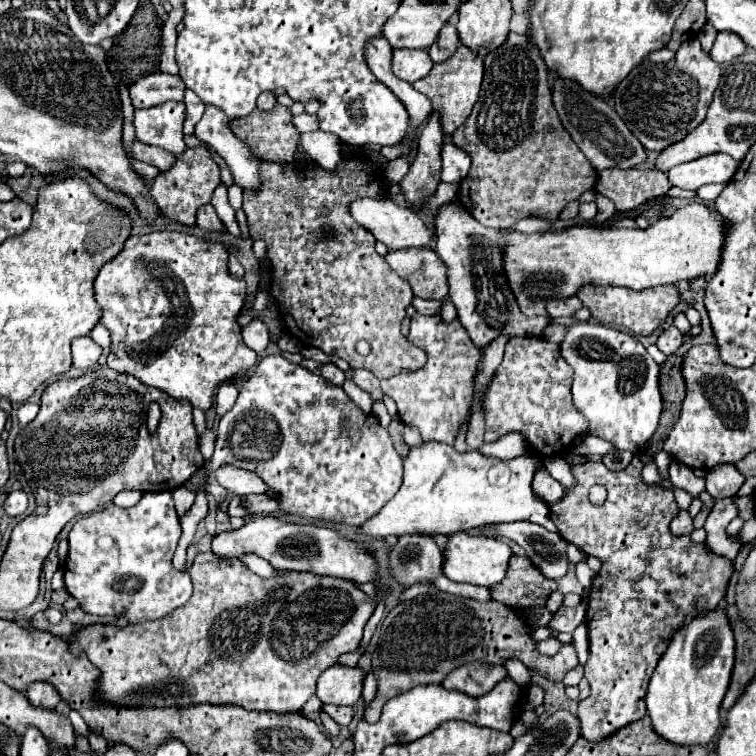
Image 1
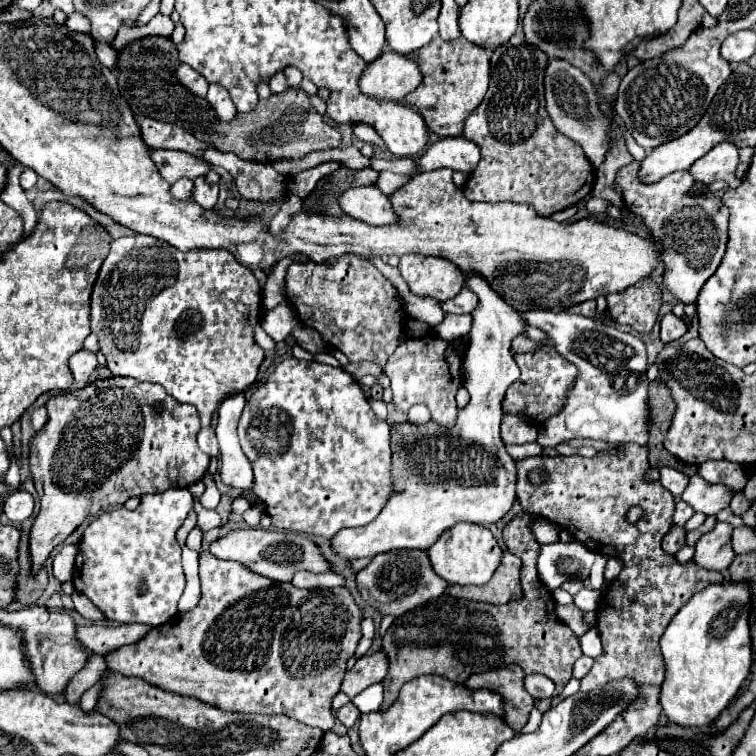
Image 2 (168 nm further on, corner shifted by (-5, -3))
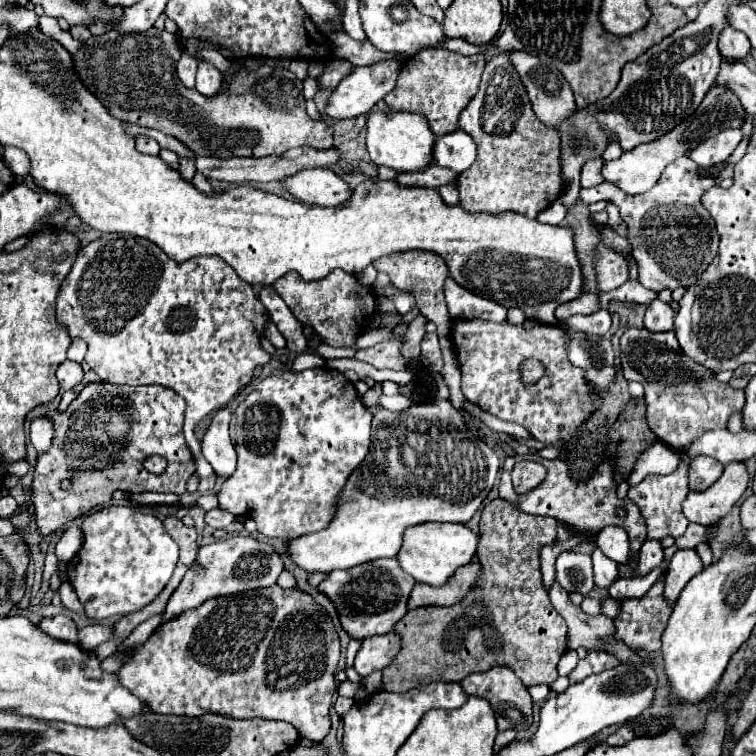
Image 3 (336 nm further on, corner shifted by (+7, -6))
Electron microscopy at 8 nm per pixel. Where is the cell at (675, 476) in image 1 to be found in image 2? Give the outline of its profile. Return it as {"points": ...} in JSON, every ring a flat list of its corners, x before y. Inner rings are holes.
{"points":[[694,475,682,495,682,501,688,503,694,511,704,515,716,515,726,509,734,497,734,491,724,485,712,485,704,481,700,475]]}

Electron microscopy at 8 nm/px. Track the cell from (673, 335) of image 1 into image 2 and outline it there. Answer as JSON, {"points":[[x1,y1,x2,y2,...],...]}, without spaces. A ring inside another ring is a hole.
{"points":[[666,313,660,321,660,339,664,343,672,343,672,341,678,341,682,335,686,333,686,323,676,317,674,313]]}

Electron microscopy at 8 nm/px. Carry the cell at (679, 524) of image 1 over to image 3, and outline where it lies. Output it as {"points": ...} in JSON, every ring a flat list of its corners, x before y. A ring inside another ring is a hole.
{"points":[[646,540,640,548,640,562,632,576,644,576,664,560,664,548,660,540]]}

